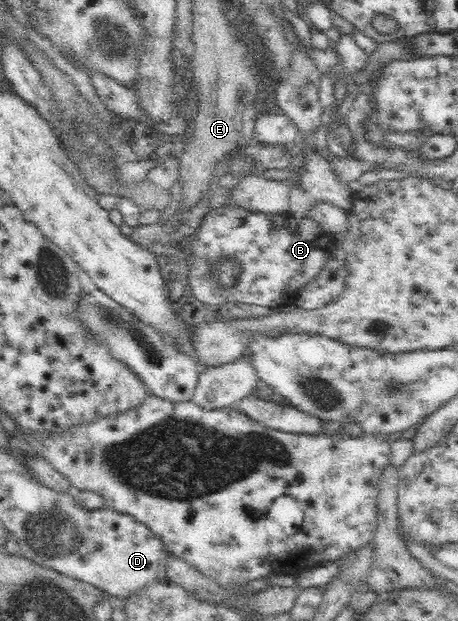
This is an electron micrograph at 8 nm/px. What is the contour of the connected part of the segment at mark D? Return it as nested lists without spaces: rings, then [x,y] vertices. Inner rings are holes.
[[[74,489],[57,490],[57,507],[75,523],[82,533],[83,543],[75,553],[51,559],[47,555],[35,555],[35,551],[29,549],[25,555],[33,564],[43,567],[51,565],[51,570],[59,572],[62,580],[69,578],[97,586],[117,604],[149,586],[169,582],[167,562],[171,553],[148,525],[113,508],[89,509],[78,499]]]

